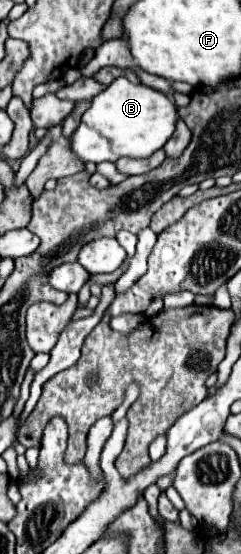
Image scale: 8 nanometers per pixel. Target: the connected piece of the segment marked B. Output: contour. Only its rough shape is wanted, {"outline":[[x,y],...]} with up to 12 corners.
{"outline":[[118,77],[72,135],[80,161],[146,159],[176,129],[164,93]]}

